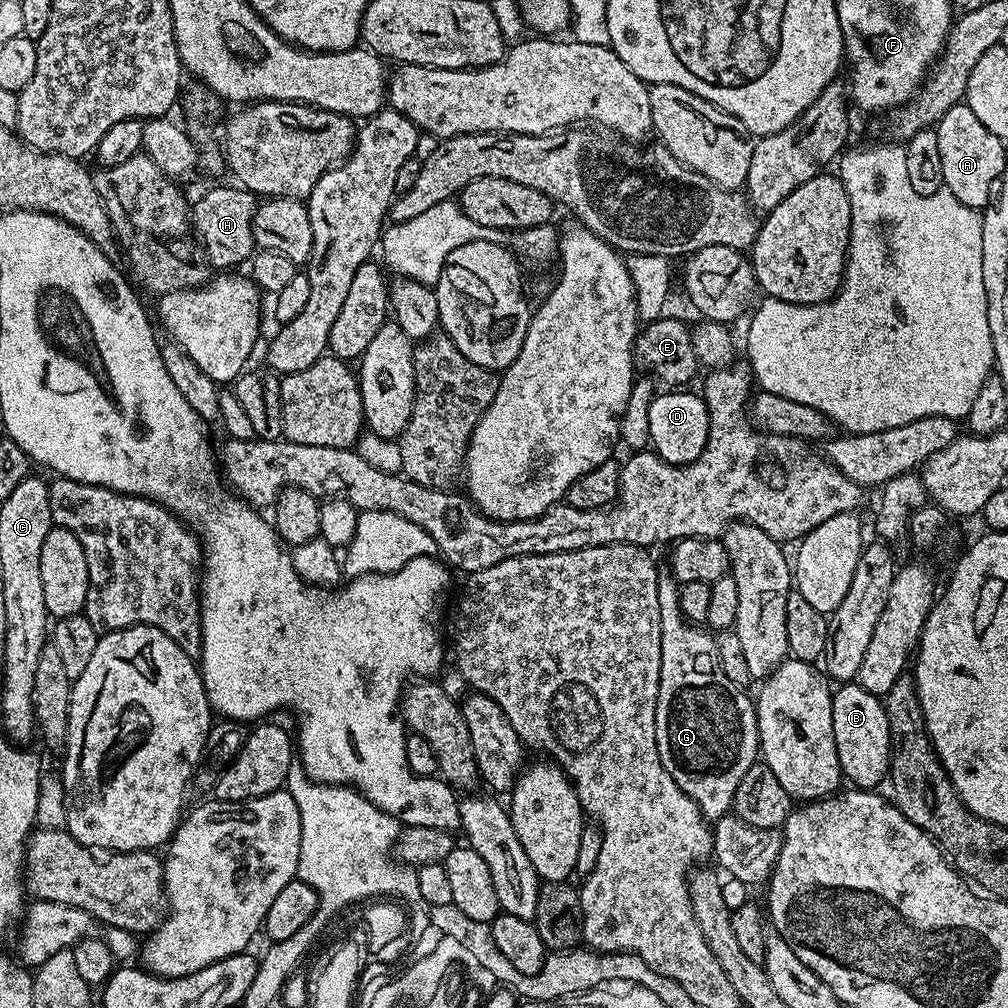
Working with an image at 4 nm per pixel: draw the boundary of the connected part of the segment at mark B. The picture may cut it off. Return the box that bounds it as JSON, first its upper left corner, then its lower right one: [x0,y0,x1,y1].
[832,682,892,790]

